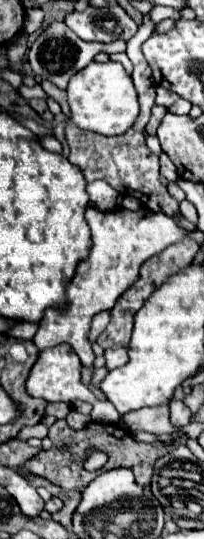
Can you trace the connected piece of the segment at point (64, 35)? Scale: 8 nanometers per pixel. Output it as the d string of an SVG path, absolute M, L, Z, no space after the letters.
M54 22L50 24L46 30L40 32L40 36L34 40L30 54L28 54L28 62L34 70L36 76L50 80L52 84L56 84L58 88L66 88L68 80L82 68L86 68L94 57L99 52L106 52L106 54L116 54L116 52L124 52L126 50L126 42L112 42L112 44L103 44L99 42L84 42L80 40L74 32L68 30L66 24L62 22Z

